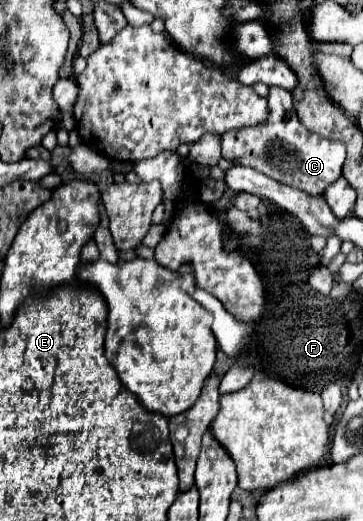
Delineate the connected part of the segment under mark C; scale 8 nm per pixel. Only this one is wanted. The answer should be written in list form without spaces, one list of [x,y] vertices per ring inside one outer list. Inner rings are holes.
[[[270,87],[268,109],[270,109],[270,117],[264,125],[234,129],[220,135],[222,157],[224,159],[244,157],[242,165],[254,167],[256,171],[280,183],[308,191],[310,195],[322,193],[332,181],[336,181],[342,175],[342,163],[346,157],[344,143],[322,139],[316,137],[314,133],[308,133],[308,129],[304,129],[304,125],[296,117],[292,105],[292,93],[280,87]]]

